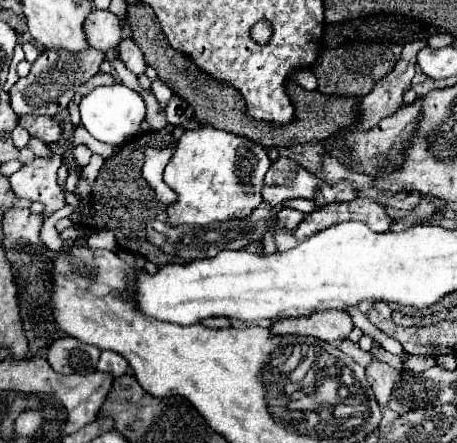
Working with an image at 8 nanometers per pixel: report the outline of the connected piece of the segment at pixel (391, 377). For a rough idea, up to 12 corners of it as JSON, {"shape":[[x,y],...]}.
{"shape":[[372,356],[366,378],[386,406],[400,372]]}

